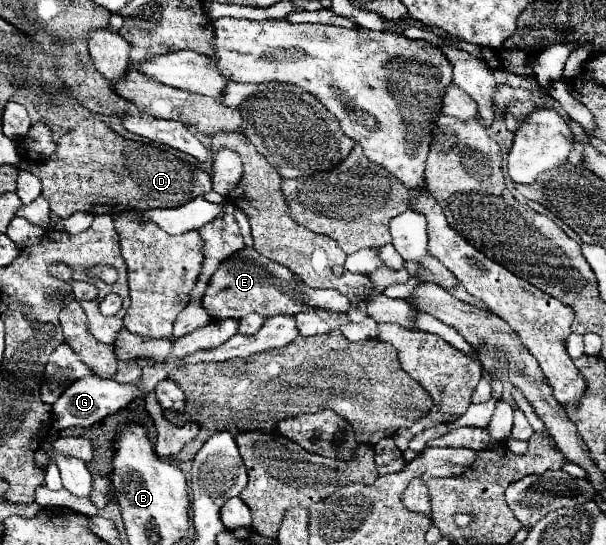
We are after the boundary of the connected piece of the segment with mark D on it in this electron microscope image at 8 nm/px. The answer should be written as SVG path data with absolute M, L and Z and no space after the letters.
M90 118L68 130L56 142L50 158L42 162L22 160L18 166L40 178L50 210L60 218L68 218L74 212L114 216L126 210L182 206L212 190L210 176L192 164L188 156L172 148L126 140L102 120Z

